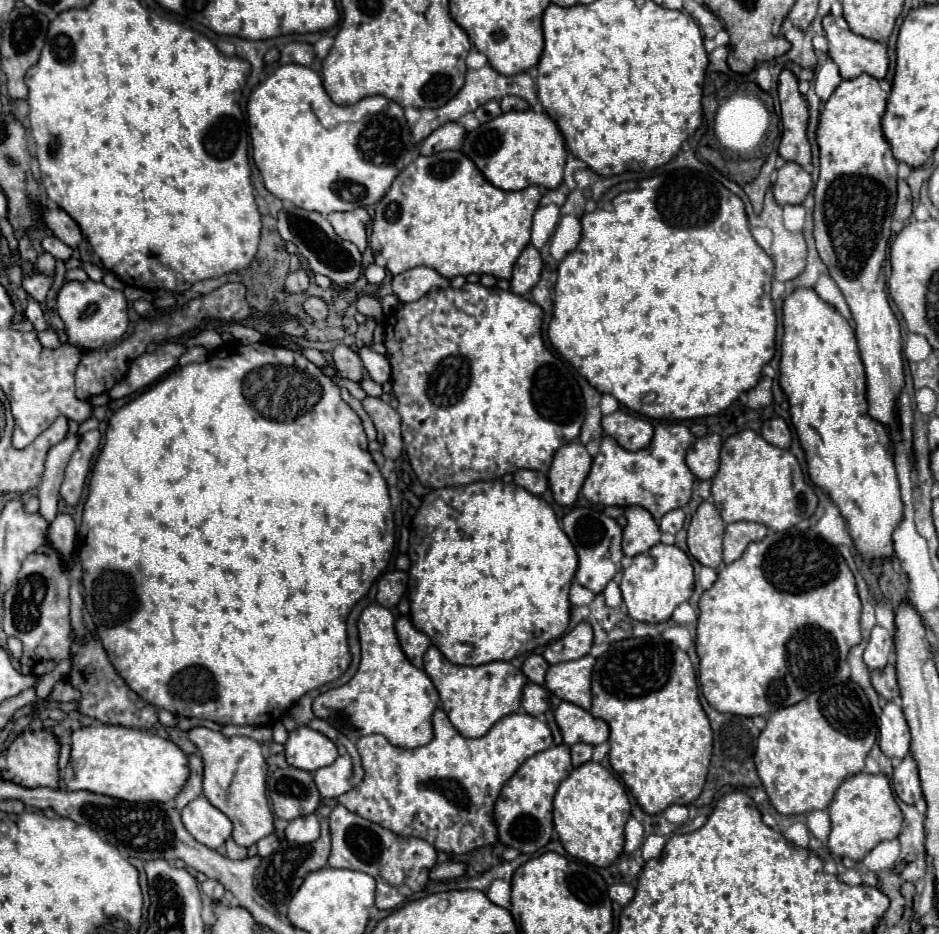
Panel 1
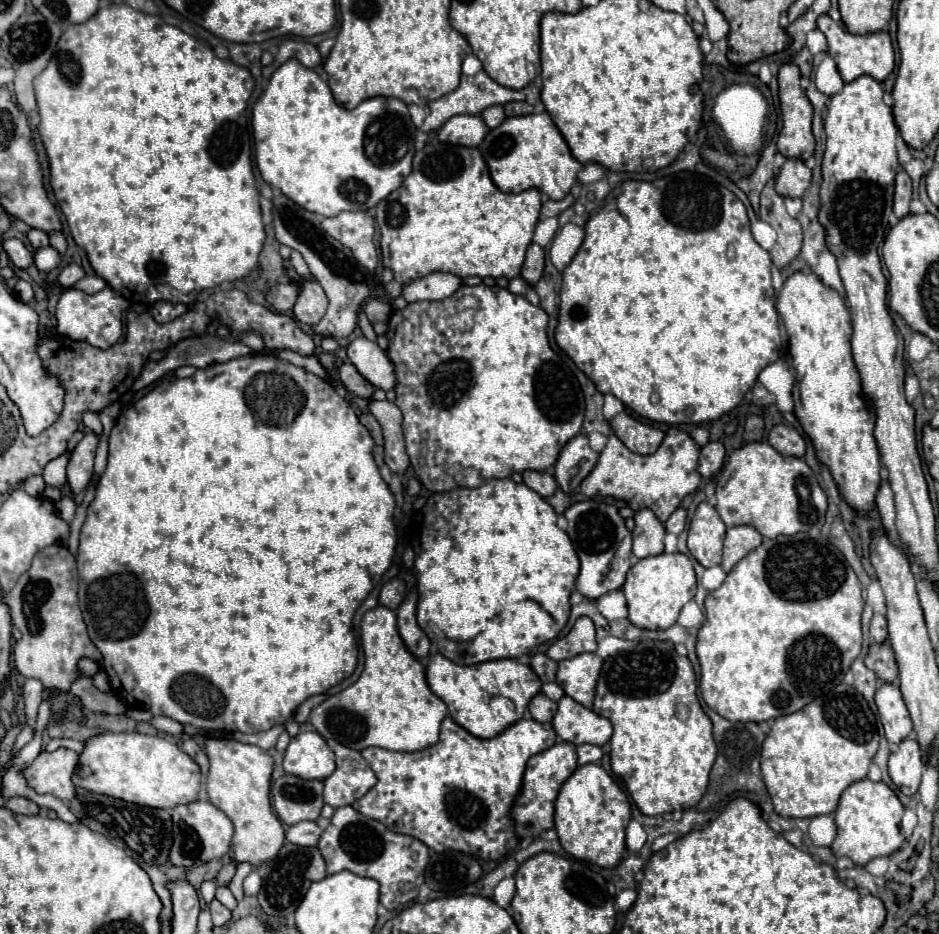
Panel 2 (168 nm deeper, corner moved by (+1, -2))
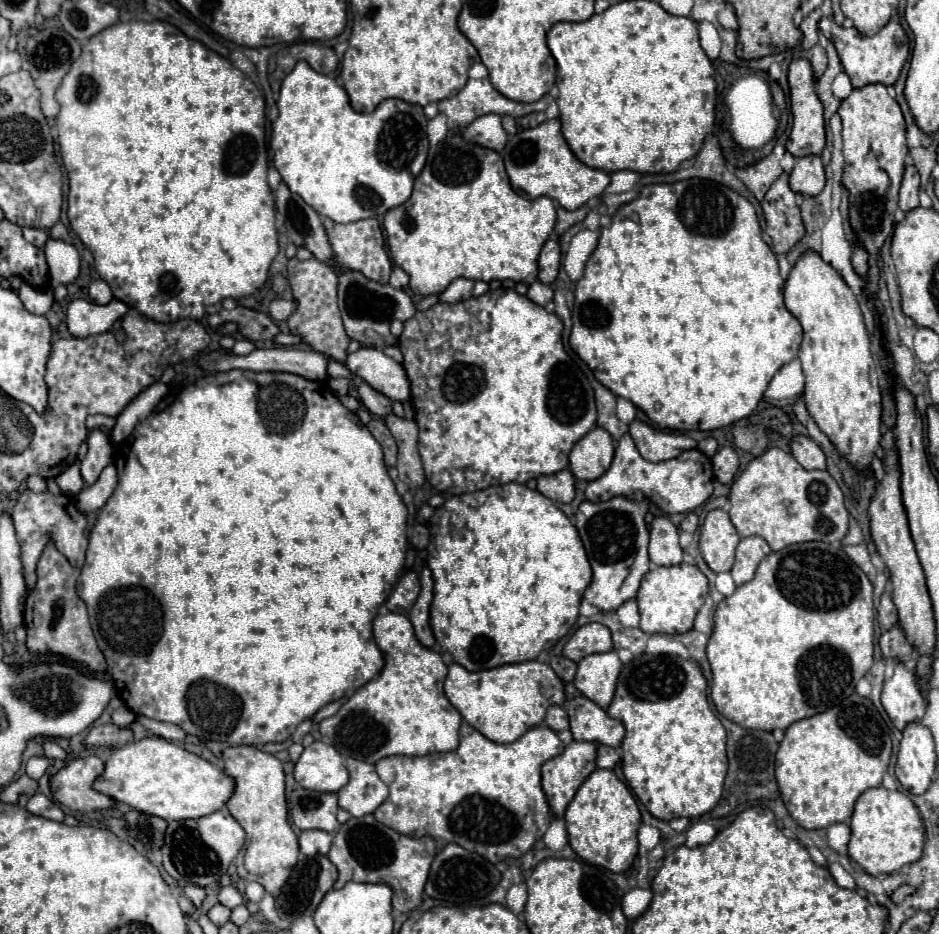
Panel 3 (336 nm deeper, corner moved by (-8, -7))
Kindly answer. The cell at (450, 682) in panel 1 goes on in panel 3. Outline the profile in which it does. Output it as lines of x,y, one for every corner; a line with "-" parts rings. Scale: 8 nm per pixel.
538,660
506,664
480,672
468,672
460,664
450,664
444,692
472,728
476,728
488,740
502,744
516,742
524,732
544,722
546,710
552,704
562,706
566,702
564,682
556,676
550,664

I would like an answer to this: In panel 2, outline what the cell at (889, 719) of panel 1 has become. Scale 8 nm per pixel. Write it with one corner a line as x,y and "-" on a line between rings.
883,683
875,693
875,703
881,715
881,723
885,729
885,737
891,745
899,745
903,739
907,739
913,731
909,711
903,703
901,691
897,683

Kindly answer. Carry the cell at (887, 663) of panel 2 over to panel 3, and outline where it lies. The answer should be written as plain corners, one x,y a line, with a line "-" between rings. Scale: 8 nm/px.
900,624
888,628
882,632
880,636
880,650
884,654
884,658
894,658
900,662
906,662
910,658
912,652
912,644
906,640
906,634
902,630

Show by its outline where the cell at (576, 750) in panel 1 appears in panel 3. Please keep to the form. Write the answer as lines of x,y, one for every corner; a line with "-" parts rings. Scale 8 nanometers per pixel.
598,746
598,768
614,768
618,762
618,754
610,746

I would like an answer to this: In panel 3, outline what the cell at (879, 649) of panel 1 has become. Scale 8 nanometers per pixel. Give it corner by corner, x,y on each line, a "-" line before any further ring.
884,592
878,606
878,622
882,628
892,628
898,622
898,610
892,602
892,594

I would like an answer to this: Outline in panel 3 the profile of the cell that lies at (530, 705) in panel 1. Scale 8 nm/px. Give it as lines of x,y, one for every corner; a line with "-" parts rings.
550,706
548,712
546,712
546,724
554,730
554,732
560,732
560,730
568,730
570,724
568,724
568,714
562,706

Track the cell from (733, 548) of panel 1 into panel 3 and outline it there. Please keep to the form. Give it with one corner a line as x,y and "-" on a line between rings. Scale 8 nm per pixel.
760,536
742,538
738,548
736,548
736,562
730,570
736,586
742,586
742,584
750,582
758,564
760,564
760,560
768,554
770,554
770,546
766,544
764,538
760,538

